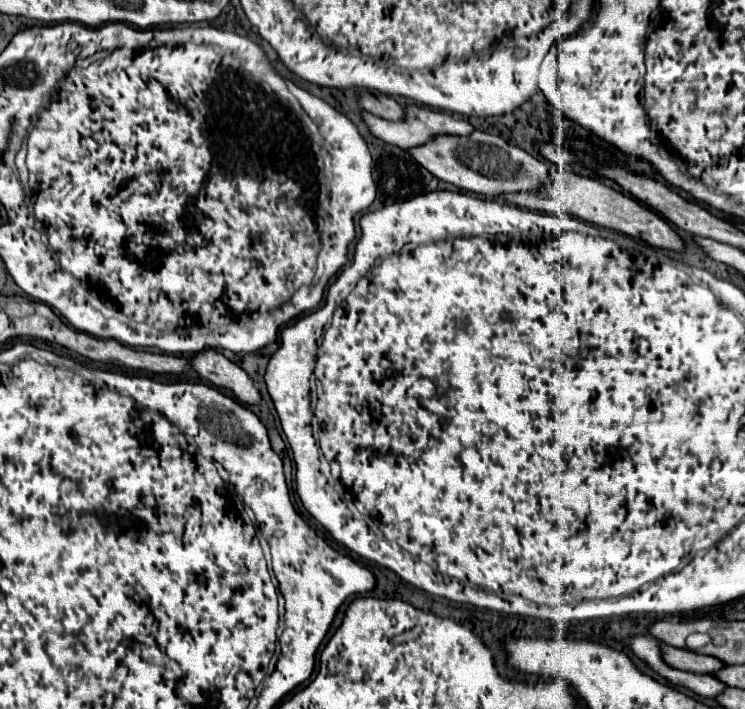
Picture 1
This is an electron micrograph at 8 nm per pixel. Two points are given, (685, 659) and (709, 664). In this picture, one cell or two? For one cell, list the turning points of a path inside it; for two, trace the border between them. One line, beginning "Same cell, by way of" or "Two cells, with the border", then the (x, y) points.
Same cell, by way of (697, 665)

